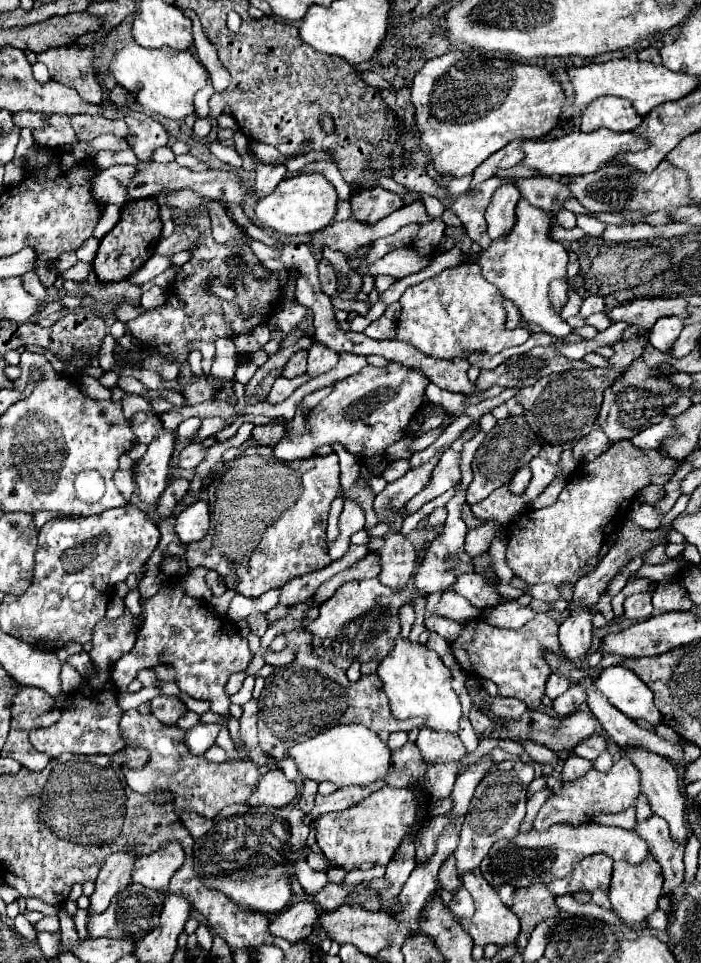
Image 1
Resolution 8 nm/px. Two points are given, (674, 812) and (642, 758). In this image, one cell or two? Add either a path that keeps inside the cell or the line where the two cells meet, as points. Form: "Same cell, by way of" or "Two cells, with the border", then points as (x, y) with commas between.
Same cell, by way of (658, 785)

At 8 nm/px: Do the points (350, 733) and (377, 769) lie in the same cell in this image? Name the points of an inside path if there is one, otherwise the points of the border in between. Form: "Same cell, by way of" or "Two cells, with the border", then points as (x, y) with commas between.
Same cell, by way of (364, 751)

